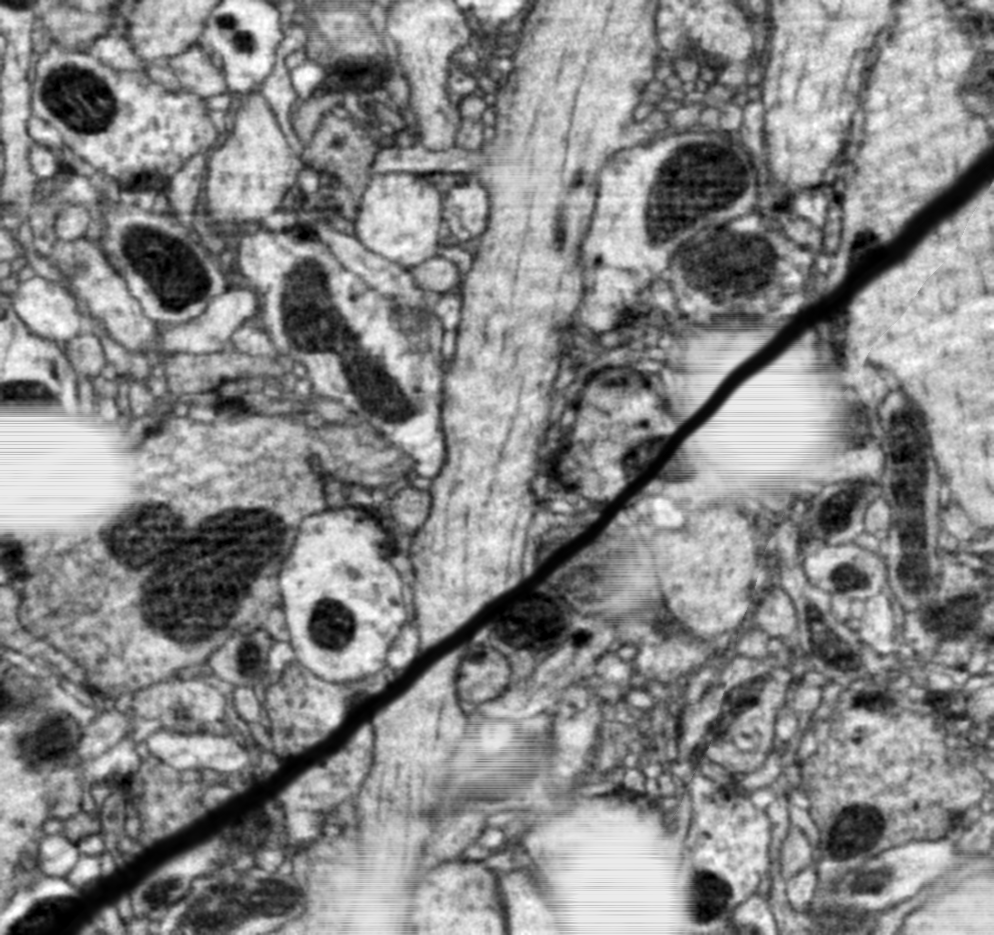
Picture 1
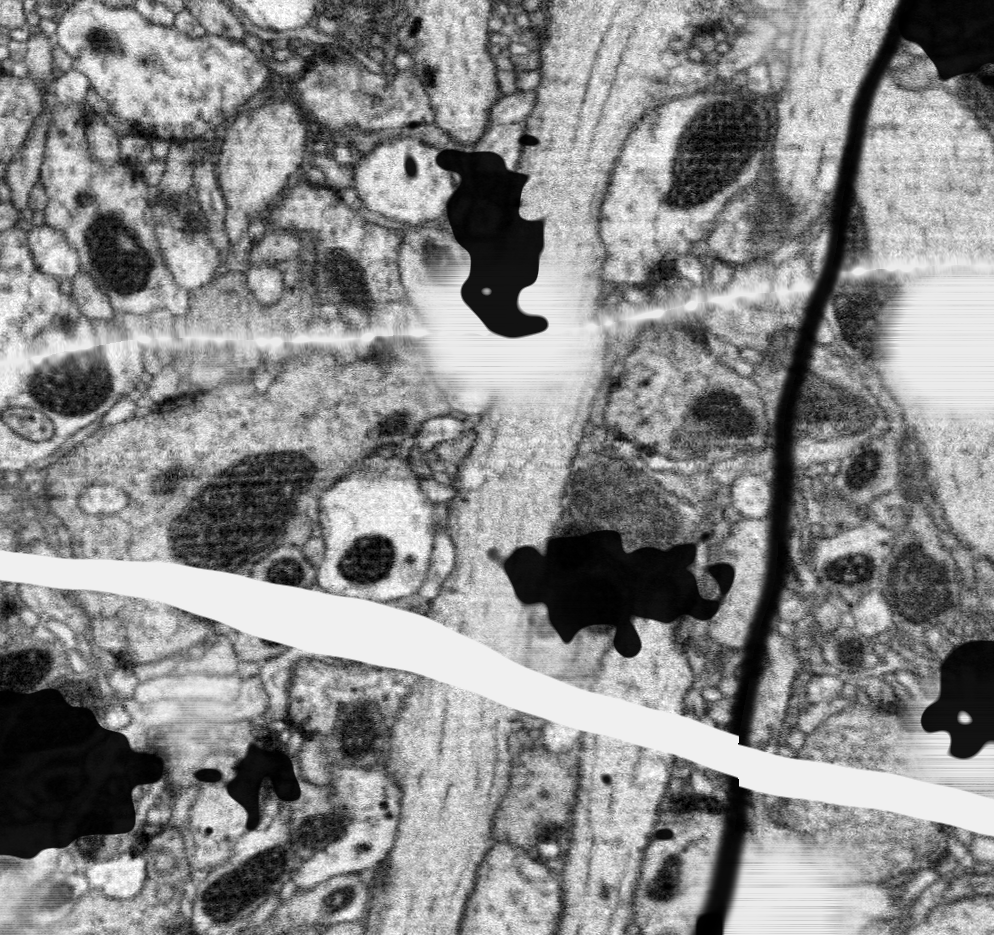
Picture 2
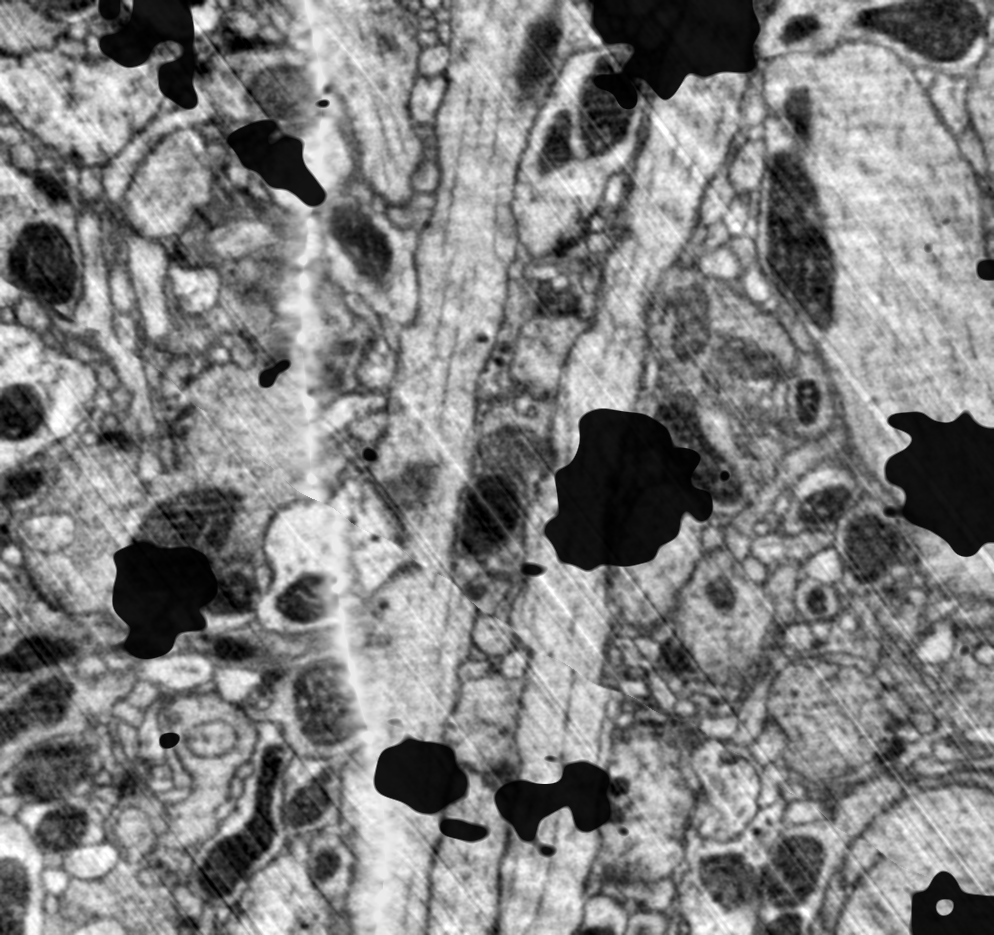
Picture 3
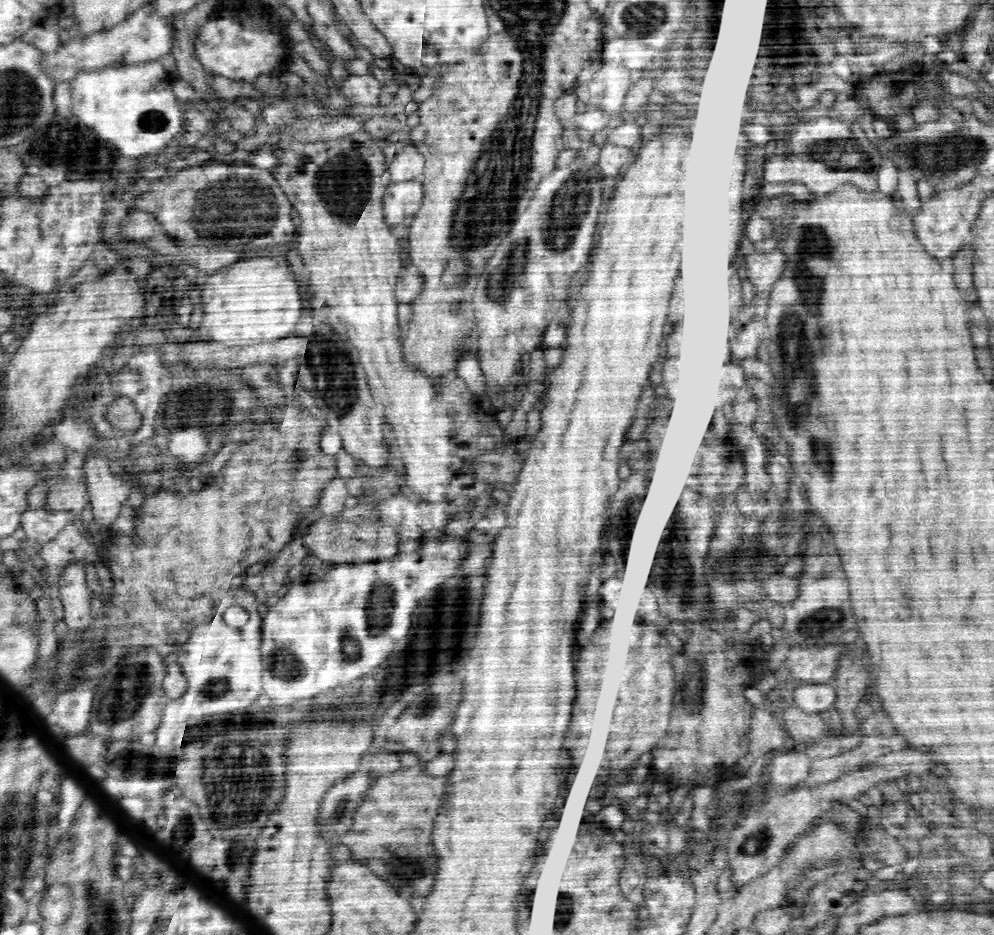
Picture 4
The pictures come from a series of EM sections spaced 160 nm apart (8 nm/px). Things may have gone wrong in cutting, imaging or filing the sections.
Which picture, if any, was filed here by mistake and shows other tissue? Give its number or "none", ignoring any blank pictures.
none

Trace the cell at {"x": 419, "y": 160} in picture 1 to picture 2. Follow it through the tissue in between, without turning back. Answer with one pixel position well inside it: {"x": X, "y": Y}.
{"x": 513, "y": 108}

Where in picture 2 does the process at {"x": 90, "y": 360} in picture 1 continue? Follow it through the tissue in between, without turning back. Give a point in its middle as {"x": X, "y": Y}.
{"x": 92, "y": 302}

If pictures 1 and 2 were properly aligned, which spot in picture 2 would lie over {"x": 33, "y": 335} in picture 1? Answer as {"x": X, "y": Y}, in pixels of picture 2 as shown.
{"x": 45, "y": 292}

